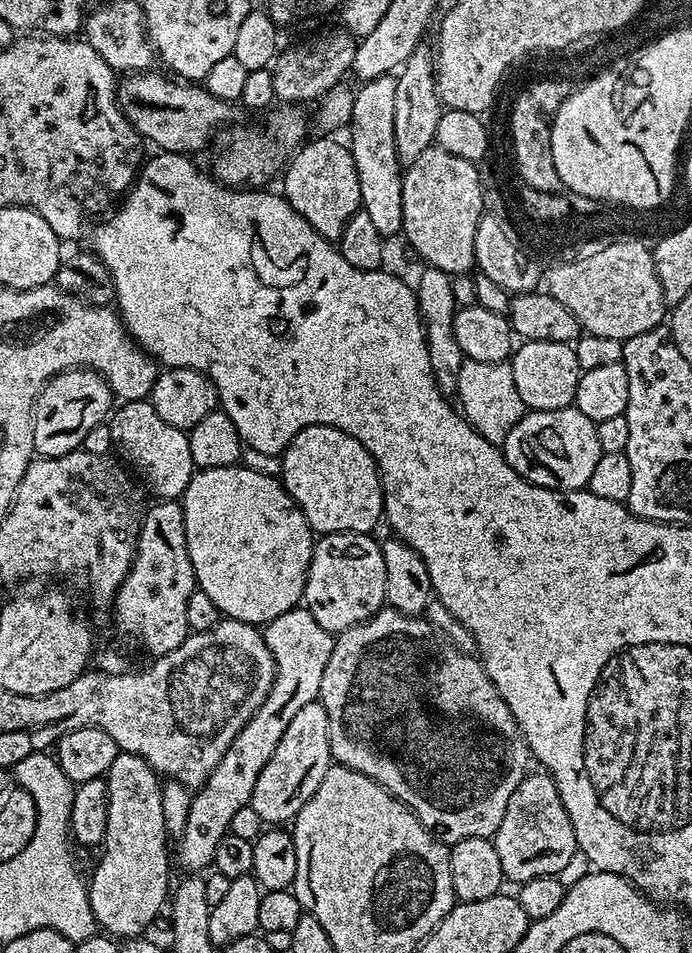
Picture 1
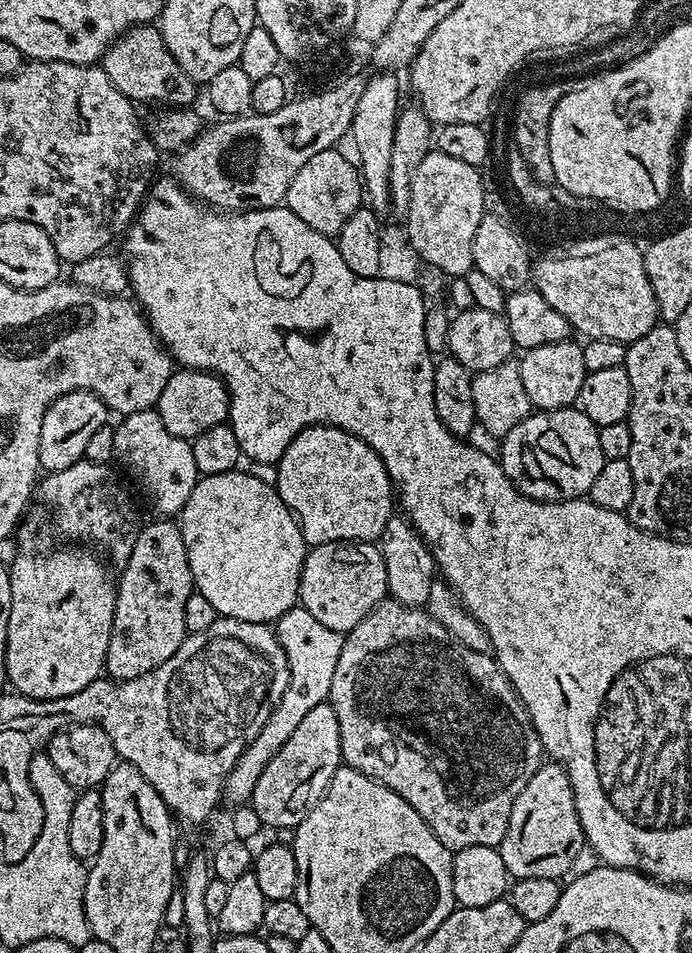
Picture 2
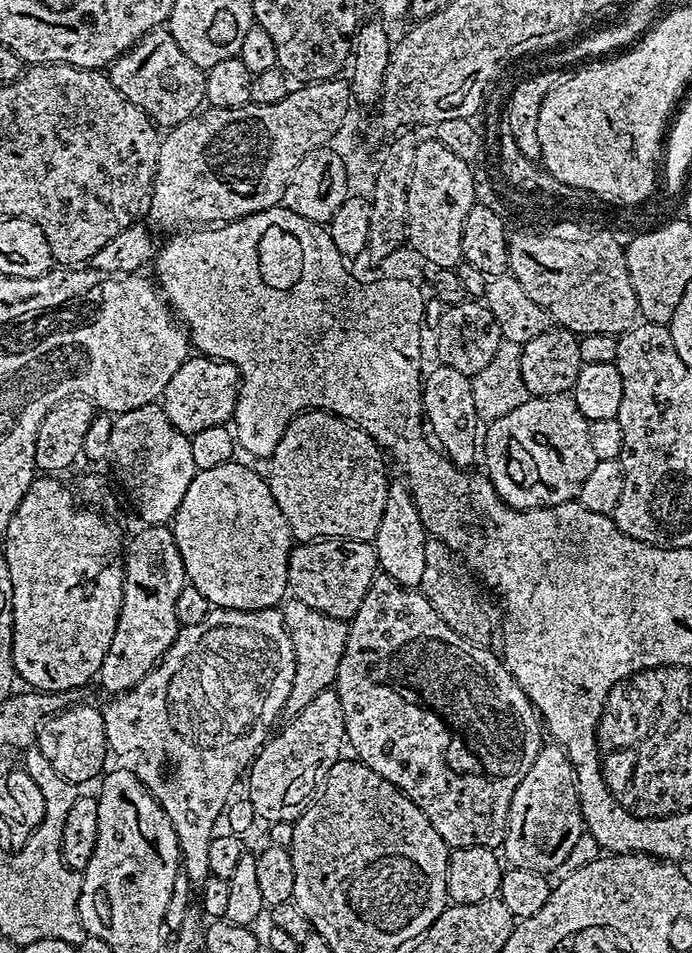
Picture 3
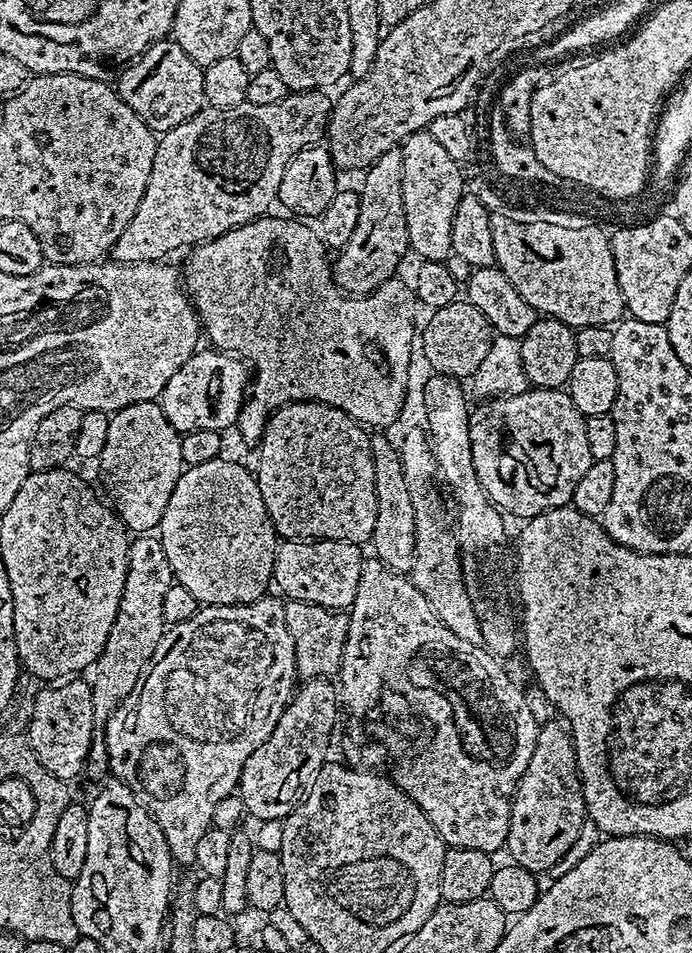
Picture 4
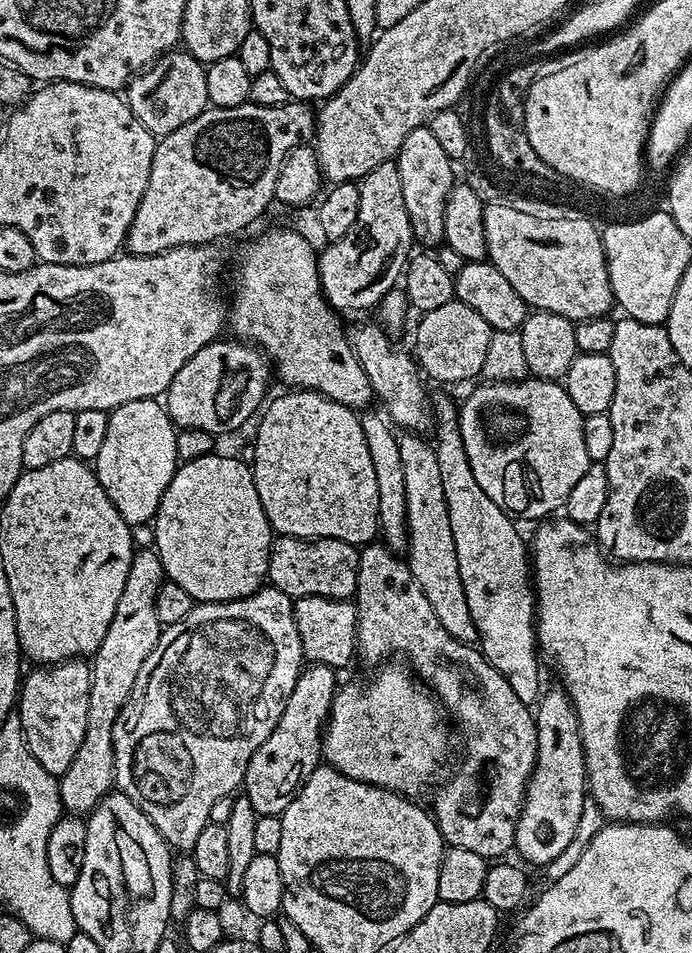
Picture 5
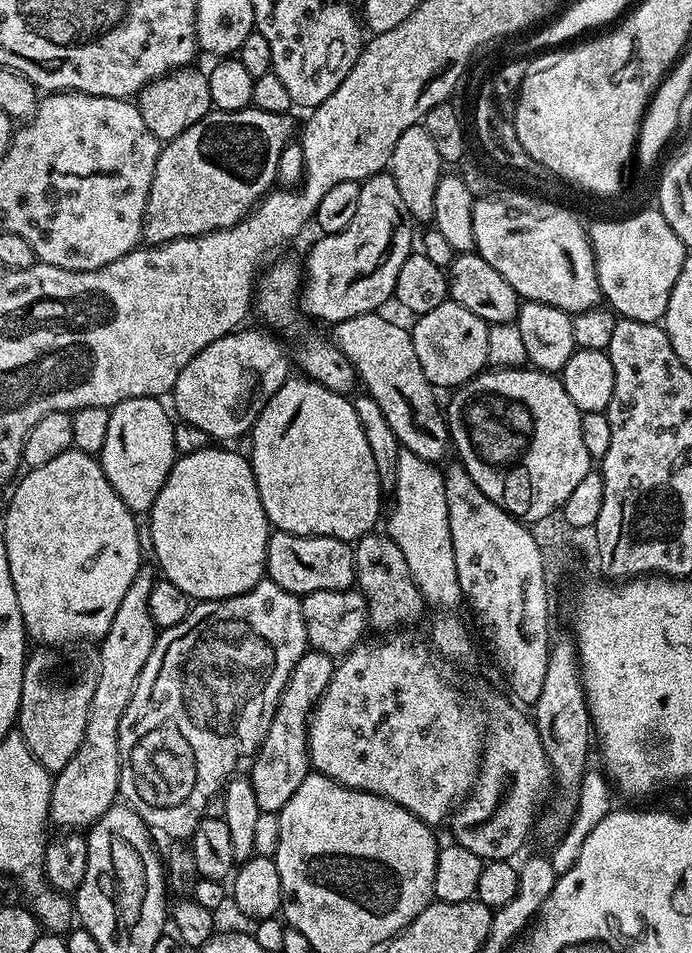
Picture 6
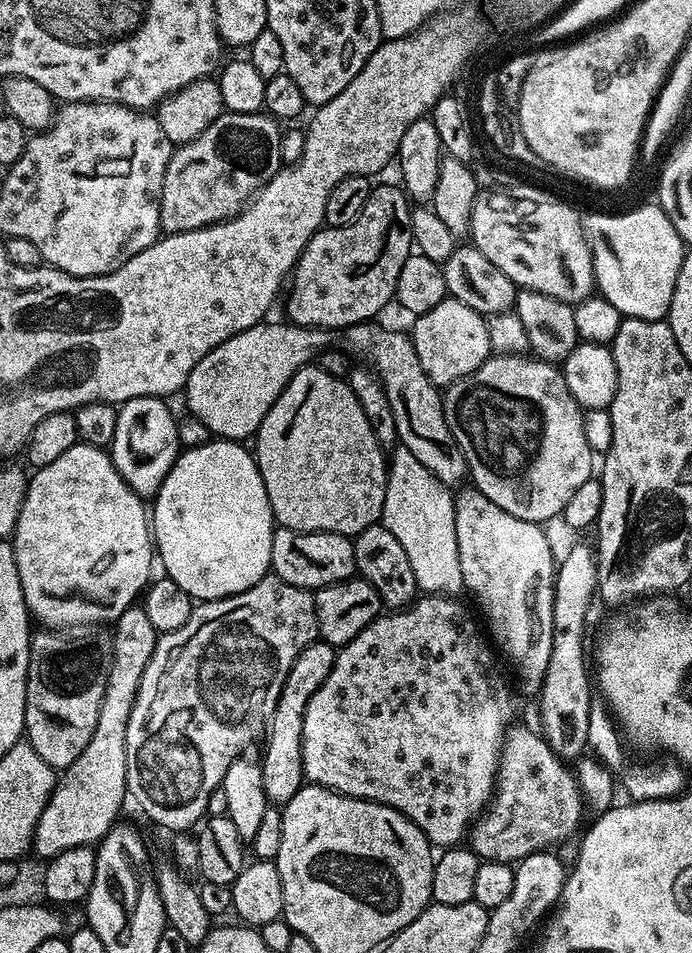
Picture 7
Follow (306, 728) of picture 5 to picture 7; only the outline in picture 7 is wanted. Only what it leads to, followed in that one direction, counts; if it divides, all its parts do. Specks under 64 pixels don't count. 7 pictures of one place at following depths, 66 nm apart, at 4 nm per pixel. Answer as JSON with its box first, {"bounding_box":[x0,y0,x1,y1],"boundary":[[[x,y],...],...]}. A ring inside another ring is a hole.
{"bounding_box":[260,642,337,806],"boundary":[[[323,642],[308,644],[299,649],[296,661],[290,666],[280,685],[280,694],[276,697],[276,705],[266,725],[268,749],[264,752],[264,760],[260,764],[262,786],[267,799],[273,805],[282,806],[302,787],[302,769],[300,767],[300,734],[304,721],[304,710],[313,693],[320,688],[327,678],[332,663],[336,660],[337,649]]]}

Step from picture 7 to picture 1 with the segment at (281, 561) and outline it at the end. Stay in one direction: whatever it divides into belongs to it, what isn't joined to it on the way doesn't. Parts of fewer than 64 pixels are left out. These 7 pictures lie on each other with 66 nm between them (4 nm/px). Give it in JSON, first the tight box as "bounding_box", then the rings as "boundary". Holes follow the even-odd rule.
{"bounding_box":[303,532,386,634],"boundary":[[[334,532],[315,541],[304,583],[303,607],[322,630],[339,634],[364,624],[385,607],[386,566],[384,550],[368,534]]]}

